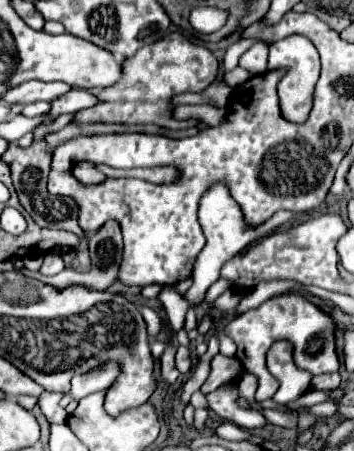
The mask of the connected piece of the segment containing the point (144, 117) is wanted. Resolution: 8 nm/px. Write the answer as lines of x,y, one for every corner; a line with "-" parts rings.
171,32
165,40
145,46
137,50
135,56
127,58
123,62
123,78
115,86
105,88
97,94
105,102
89,110
79,110
75,120
77,122
95,122
95,120
141,122
141,124
153,122
153,124
167,126
167,128
195,126
197,124
195,120
175,122
169,118
169,112
171,112
169,98
181,92
203,92
217,78
217,72
219,72
219,64
205,46
191,44
179,32

